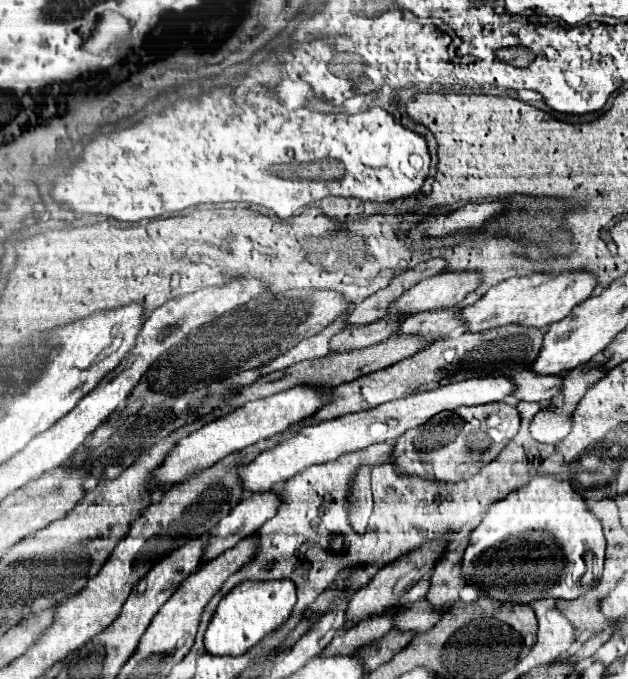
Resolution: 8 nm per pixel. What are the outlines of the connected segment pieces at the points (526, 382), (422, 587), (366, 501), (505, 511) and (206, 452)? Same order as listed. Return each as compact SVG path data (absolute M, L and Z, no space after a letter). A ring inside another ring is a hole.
M512 370L508 378L512 380L512 384L516 384L512 396L524 402L548 402L562 388L560 376L536 376L528 370Z
M422 578L420 582L416 582L406 594L404 594L404 602L418 602L426 596L428 592L428 584L430 584L430 578Z
M362 468L352 484L352 526L358 532L366 530L368 518L372 514L372 494L370 494L370 478L368 468Z
M534 476L526 486L510 492L506 498L492 502L492 598L504 604L504 596L500 592L508 592L508 584L512 584L512 574L516 574L522 566L560 566L560 580L548 588L548 592L540 592L540 598L578 598L586 592L580 584L580 578L574 582L566 582L566 576L572 566L584 562L584 554L592 552L596 560L604 560L604 534L598 518L586 508L584 500L572 490L570 482L558 482L552 476Z
M310 386L290 388L276 396L248 402L248 404L236 408L234 412L212 420L210 424L202 426L200 430L192 432L184 440L180 440L180 444L176 444L176 448L166 456L164 464L156 472L156 478L160 480L160 484L176 484L176 482L184 480L188 474L216 464L230 452L238 452L262 438L270 438L282 430L286 430L288 426L312 416L324 404L324 398L320 396L320 392L322 390L316 390Z

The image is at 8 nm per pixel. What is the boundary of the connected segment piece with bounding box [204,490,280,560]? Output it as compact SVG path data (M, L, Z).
M268 490L260 494L246 496L232 514L220 520L220 524L210 532L214 538L210 546L206 548L204 560L212 560L212 556L220 556L220 552L226 552L228 548L236 546L238 540L252 534L264 520L270 520L276 516L278 510L278 492Z

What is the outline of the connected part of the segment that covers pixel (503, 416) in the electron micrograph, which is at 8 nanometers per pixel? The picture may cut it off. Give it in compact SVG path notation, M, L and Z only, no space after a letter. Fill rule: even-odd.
M500 402L500 420L492 420L492 404L458 408L454 412L442 412L422 424L420 428L410 428L396 440L392 452L392 464L400 476L420 476L424 480L436 478L436 470L442 464L442 480L466 480L470 474L478 472L484 464L492 462L492 448L504 448L520 428L520 416L516 406Z

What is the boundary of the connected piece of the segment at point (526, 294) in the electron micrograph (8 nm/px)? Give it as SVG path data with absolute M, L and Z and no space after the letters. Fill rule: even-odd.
M588 272L578 274L532 274L520 278L508 278L498 286L492 286L478 302L462 308L462 320L466 330L476 334L498 326L518 324L518 326L532 326L532 328L546 328L554 322L564 320L576 304L590 298L596 288L596 280Z

